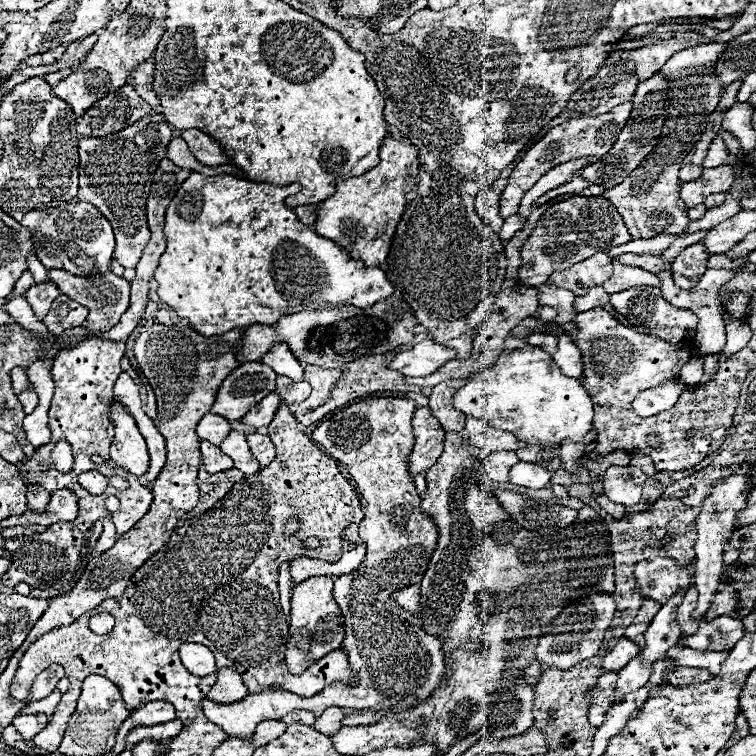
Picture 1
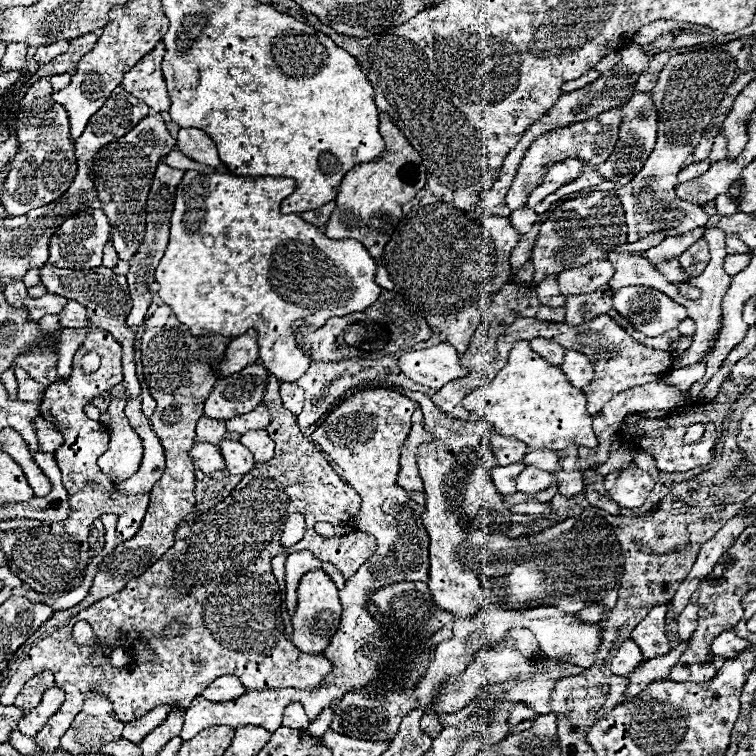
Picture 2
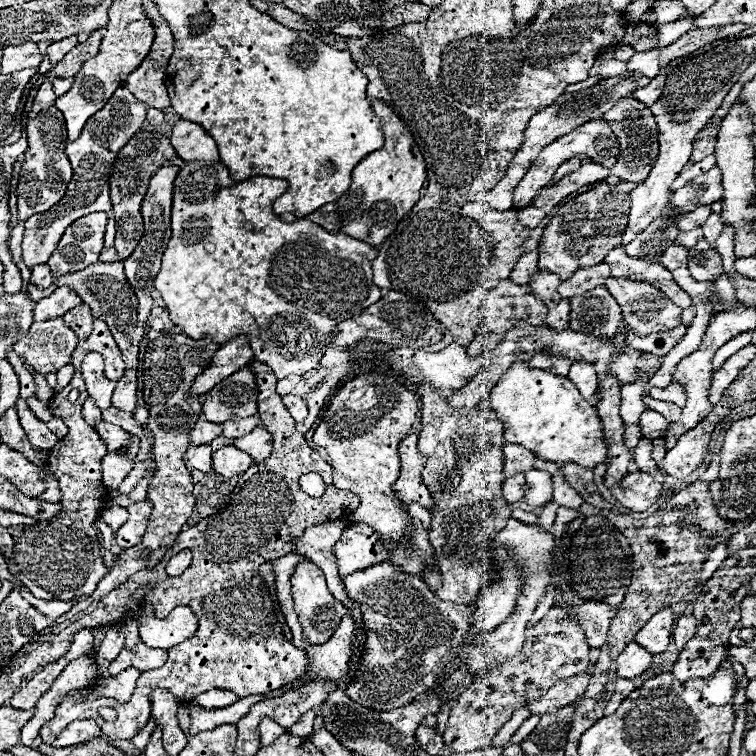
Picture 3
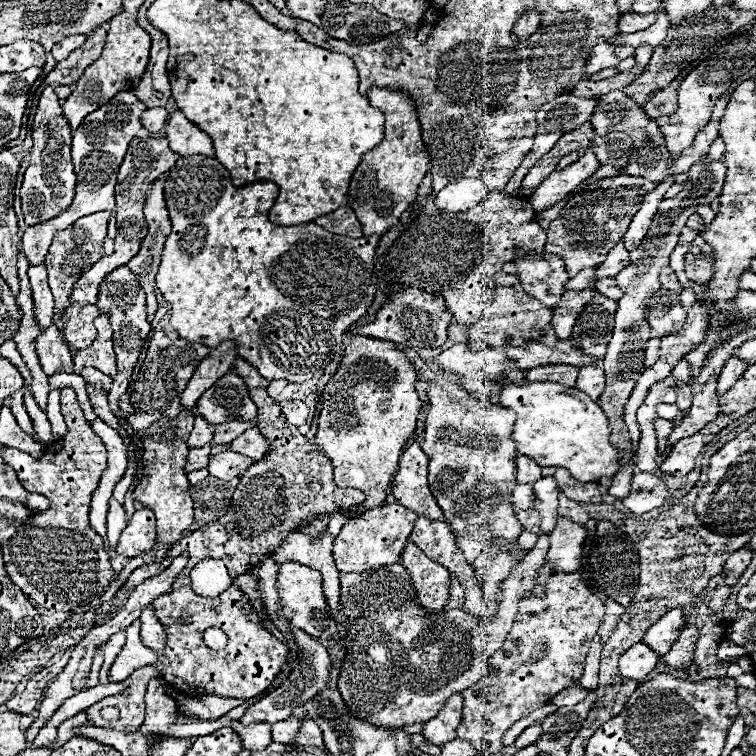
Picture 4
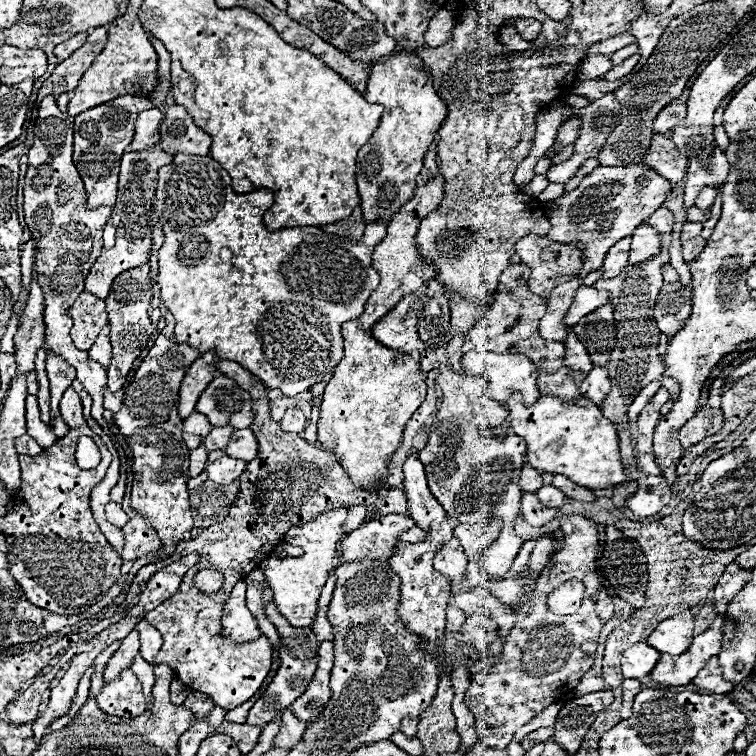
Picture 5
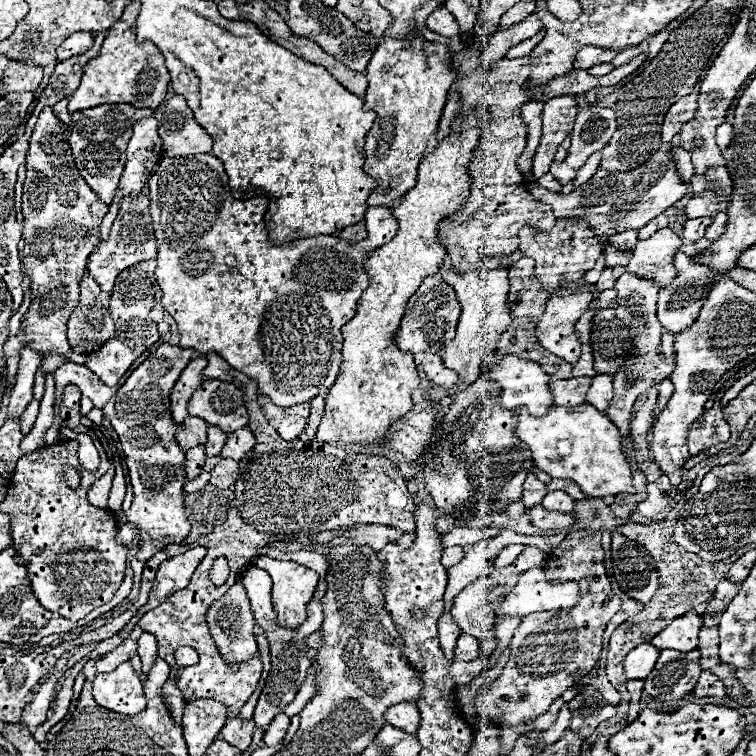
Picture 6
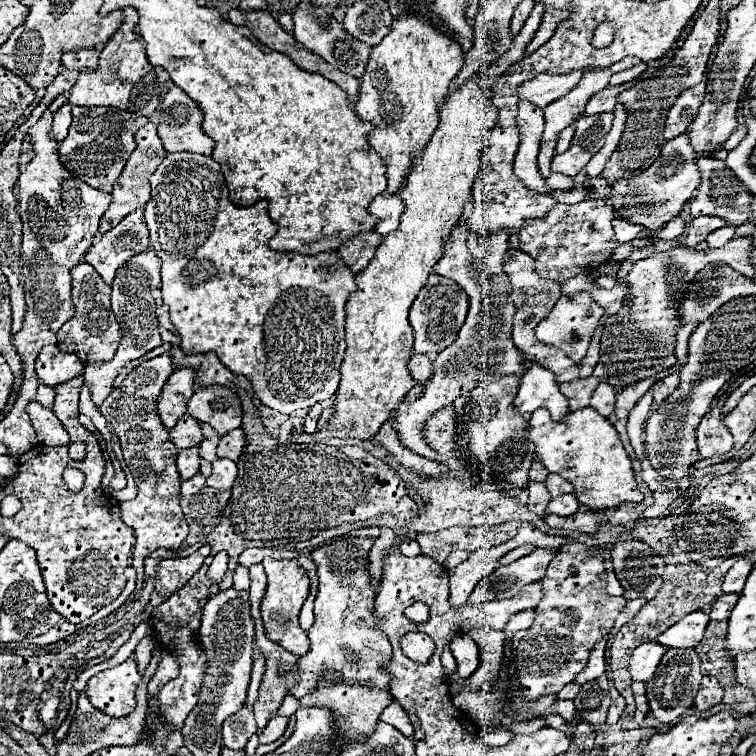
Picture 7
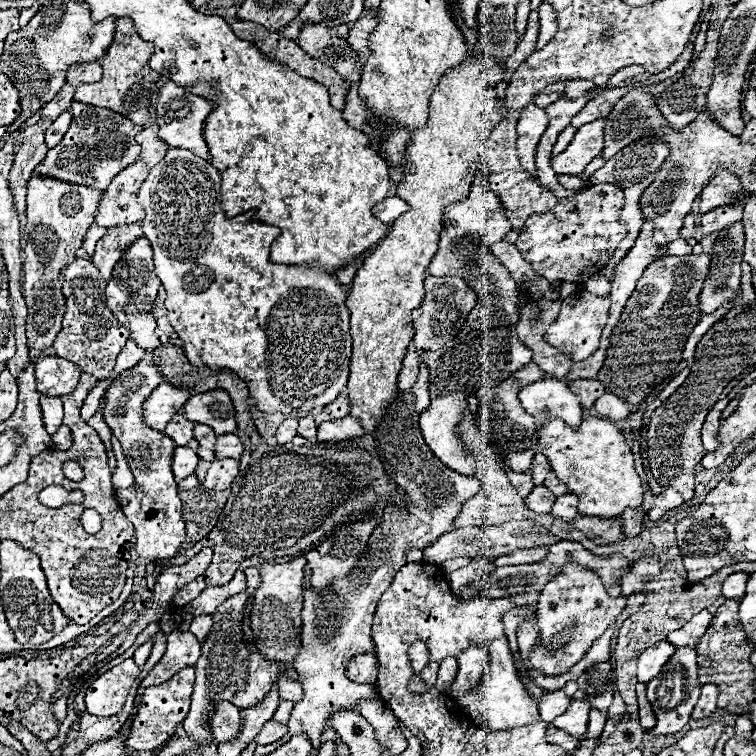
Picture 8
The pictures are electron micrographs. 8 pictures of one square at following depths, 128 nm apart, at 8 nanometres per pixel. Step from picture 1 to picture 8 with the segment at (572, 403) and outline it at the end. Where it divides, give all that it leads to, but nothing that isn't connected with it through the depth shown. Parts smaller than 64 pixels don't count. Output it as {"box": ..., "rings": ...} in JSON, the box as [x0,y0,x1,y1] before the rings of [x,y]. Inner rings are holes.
{"box":[538,416,642,518],"rings":[[[588,416],[572,430],[560,418],[550,420],[538,430],[540,452],[550,460],[552,472],[580,498],[578,510],[582,516],[616,518],[624,508],[642,504],[642,482],[634,468],[634,458],[622,432],[608,420]]]}

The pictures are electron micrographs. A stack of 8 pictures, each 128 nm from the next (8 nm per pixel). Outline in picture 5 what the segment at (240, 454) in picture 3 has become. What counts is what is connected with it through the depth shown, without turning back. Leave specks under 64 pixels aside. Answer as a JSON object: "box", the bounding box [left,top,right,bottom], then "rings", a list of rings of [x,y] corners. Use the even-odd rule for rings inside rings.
{"box":[206,456,248,486],"rings":[[[220,456],[218,460],[214,460],[214,462],[210,462],[210,464],[206,466],[206,472],[208,472],[210,480],[214,480],[216,484],[226,486],[226,484],[234,482],[234,480],[244,472],[246,464],[248,464],[248,462],[238,460],[238,458]]]}

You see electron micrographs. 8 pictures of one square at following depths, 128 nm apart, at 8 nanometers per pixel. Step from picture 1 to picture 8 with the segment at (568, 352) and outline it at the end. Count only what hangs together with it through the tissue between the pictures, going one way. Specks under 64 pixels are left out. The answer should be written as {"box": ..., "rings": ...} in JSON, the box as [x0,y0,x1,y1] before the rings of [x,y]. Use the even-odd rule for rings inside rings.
{"box":[594,392,630,422],"rings":[[[604,392],[596,402],[594,402],[594,408],[600,416],[606,416],[608,420],[616,422],[616,420],[624,420],[628,414],[630,414],[630,406],[618,398],[616,394],[612,392]]]}

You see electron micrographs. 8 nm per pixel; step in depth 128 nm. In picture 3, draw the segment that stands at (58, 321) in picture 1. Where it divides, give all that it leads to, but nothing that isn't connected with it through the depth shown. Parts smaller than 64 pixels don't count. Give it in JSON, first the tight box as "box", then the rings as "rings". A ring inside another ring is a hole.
{"box":[62,304,92,340],"rings":[[[80,304],[80,306],[76,306],[76,308],[72,308],[70,312],[66,312],[64,316],[62,316],[62,320],[66,322],[66,326],[70,326],[72,330],[74,330],[74,334],[80,338],[80,340],[84,340],[84,338],[88,338],[88,334],[92,332],[92,314],[90,314],[90,306],[86,306],[86,304]]]}

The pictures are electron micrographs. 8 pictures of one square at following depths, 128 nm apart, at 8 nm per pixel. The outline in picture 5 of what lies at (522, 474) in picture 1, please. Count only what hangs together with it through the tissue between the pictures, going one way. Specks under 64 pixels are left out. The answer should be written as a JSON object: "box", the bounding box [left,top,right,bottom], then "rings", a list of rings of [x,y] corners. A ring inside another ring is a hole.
{"box":[528,484,564,572],"rings":[[[552,484],[542,486],[542,488],[536,492],[536,496],[538,496],[538,500],[540,500],[544,506],[548,506],[548,508],[560,508],[560,506],[564,504],[564,494],[562,494],[556,486],[552,486]],[[538,538],[536,546],[534,546],[534,552],[532,552],[532,558],[530,558],[530,564],[528,564],[530,570],[540,572],[546,566],[548,558],[552,556],[552,552],[554,552],[552,538]]]}

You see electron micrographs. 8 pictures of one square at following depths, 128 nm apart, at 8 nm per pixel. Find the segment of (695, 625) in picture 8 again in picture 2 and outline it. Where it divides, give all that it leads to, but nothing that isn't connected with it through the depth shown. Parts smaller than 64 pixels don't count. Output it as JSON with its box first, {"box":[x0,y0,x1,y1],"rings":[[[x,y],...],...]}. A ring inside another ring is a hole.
{"box":[630,604,670,658],"rings":[[[666,604],[654,606],[648,616],[632,630],[630,638],[640,646],[644,658],[656,658],[660,654],[670,652],[670,642],[664,632]]]}

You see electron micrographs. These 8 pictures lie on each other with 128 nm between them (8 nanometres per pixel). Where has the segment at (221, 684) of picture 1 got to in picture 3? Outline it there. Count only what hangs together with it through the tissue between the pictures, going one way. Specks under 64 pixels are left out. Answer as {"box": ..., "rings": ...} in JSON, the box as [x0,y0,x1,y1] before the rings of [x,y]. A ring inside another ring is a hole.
{"box":[194,690,238,710],"rings":[[[208,690],[208,692],[200,694],[194,702],[206,710],[214,710],[214,708],[226,708],[236,700],[238,700],[238,696],[232,694],[230,690]]]}

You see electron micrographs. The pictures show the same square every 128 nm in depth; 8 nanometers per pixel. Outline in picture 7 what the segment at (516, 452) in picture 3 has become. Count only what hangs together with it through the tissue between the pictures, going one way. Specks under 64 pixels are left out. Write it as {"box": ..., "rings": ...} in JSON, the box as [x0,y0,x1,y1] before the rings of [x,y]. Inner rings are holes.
{"box":[528,482,550,516],"rings":[[[530,482],[528,484],[528,510],[538,514],[538,516],[544,516],[546,514],[546,504],[550,500],[550,494],[544,486],[544,482]]]}

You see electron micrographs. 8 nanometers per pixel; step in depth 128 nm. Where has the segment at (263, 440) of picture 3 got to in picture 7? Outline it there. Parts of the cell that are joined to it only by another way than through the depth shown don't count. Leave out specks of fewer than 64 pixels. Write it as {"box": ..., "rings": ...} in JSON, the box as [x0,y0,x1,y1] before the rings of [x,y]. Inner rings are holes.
{"box":[218,428,246,460],"rings":[[[236,428],[232,432],[228,432],[226,436],[222,436],[220,444],[218,444],[218,458],[230,458],[230,460],[238,460],[238,456],[242,454],[246,446],[246,440],[244,440],[244,432],[242,428]]]}

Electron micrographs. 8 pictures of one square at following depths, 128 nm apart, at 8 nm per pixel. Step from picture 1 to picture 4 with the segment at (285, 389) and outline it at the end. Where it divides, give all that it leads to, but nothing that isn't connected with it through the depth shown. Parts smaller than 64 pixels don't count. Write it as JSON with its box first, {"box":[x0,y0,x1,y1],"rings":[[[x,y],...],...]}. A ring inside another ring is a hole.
{"box":[280,400,308,426],"rings":[[[286,400],[280,406],[282,406],[282,412],[286,414],[286,418],[294,426],[306,424],[306,420],[308,420],[308,406],[304,402],[300,402],[300,400]]]}

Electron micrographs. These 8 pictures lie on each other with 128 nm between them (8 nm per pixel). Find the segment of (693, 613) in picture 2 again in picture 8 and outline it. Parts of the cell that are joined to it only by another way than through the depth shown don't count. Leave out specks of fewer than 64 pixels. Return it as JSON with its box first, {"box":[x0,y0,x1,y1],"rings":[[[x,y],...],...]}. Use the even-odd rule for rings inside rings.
{"box":[648,648,702,734],"rings":[[[676,648],[676,654],[664,664],[660,674],[648,682],[648,700],[656,714],[654,734],[674,734],[682,730],[682,726],[690,720],[690,714],[698,702],[702,684],[698,682],[698,664],[696,664],[696,650],[694,648]]]}

